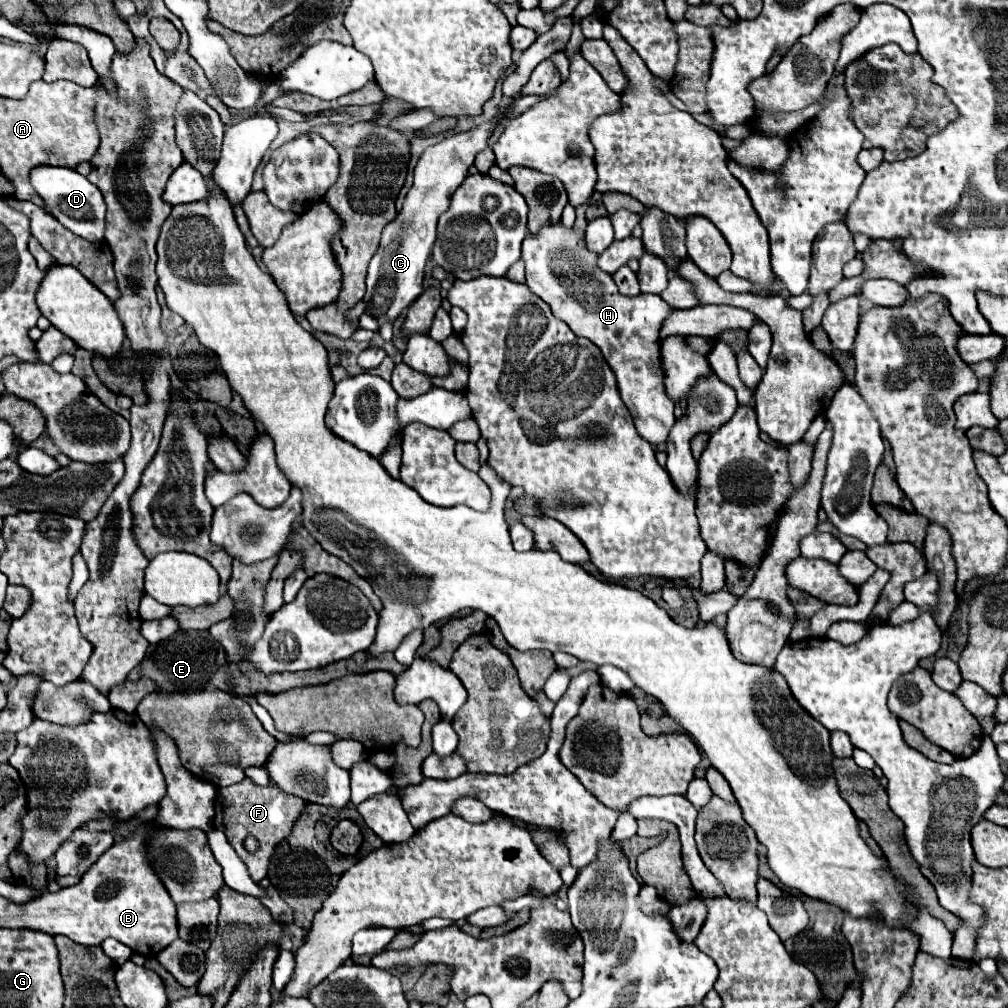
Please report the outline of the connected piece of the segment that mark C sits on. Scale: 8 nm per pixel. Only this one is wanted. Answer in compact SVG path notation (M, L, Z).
M509 108L499 112L493 120L483 122L467 132L447 136L421 154L415 166L415 182L407 192L405 204L395 220L391 220L383 228L379 248L371 258L367 272L367 292L363 298L367 306L365 312L371 314L379 324L393 322L423 292L423 266L433 250L437 220L449 208L453 192L467 178L467 170L473 164L475 156L487 148L487 140L491 138L493 130L507 114L507 110Z

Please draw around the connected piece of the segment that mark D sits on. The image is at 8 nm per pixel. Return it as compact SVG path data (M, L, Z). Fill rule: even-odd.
M41 166L31 172L31 184L39 192L39 196L45 200L45 204L51 208L55 218L73 234L89 240L89 242L101 242L105 232L105 200L103 194L95 184L91 184L85 176L81 176L75 170L67 168L49 168Z

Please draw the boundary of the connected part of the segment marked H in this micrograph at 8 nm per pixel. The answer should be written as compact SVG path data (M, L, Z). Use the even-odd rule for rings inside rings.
M559 222L559 224L547 224L547 226L543 226L543 228L541 228L541 230L537 232L537 234L527 234L527 236L525 236L525 240L523 240L523 256L521 256L521 258L523 258L523 262L525 262L525 278L527 278L527 286L531 288L531 292L533 292L535 296L539 296L539 298L541 298L543 302L547 302L547 304L549 304L549 308L551 308L551 312L553 312L553 316L555 316L555 318L559 318L561 322L565 322L565 324L567 324L567 326L569 326L569 328L573 330L573 334L575 334L575 336L583 336L583 338L587 338L587 340L591 340L591 342L593 342L593 344L595 344L595 346L597 346L597 348L599 348L599 350L603 352L603 356L605 356L605 360L607 360L607 364L611 366L611 370L613 370L613 372L615 372L615 376L617 376L617 386L619 386L619 392L621 392L621 400L623 400L623 402L625 402L625 406L629 408L629 412L631 412L631 416L633 416L633 422L635 422L635 428L637 428L637 432L639 432L639 436L641 436L641 438L645 438L645 440L647 440L649 444L661 444L661 442L665 442L665 440L667 440L667 436L669 436L669 432L671 432L671 428L673 428L673 424L675 424L675 414L673 414L673 408L675 408L675 404L673 404L673 402L669 400L669 396L665 394L665 386L663 386L663 372L661 372L661 364L659 364L659 330L661 330L661 324L665 322L665 318L667 318L667 316L669 316L669 314L673 312L673 306L669 306L669 304L667 304L665 300L661 300L661 296L657 296L657 294L637 294L637 296L623 296L623 294L621 294L621 292L617 290L617 284L615 284L615 282L611 280L611 274L607 274L607 272L603 272L603 270L601 270L601 268L597 266L597 258L599 258L599 254L595 254L595 252L591 252L591 250L587 250L587 246L585 246L585 234L583 234L583 232L579 232L579 230L575 230L575 228L565 228L565 226L561 224L561 222ZM563 258L577 258L577 266L579 266L579 274L577 274L577 272L575 272L575 270L571 268L571 264L567 264L567 262L571 262L571 260L563 260ZM573 274L577 274L577 284L573 284L573 288L571 288L571 284L569 284L567 280L569 280L569 278L573 280L573 278L575 278Z

